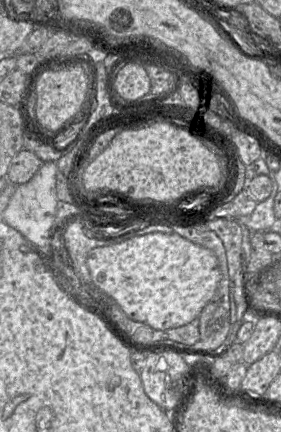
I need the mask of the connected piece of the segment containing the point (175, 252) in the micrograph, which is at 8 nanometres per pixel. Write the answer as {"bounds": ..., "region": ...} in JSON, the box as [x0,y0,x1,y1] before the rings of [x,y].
{"bounds":[87,233,221,330],"region":[[[149,233],[94,248],[88,253],[87,266],[93,284],[113,298],[129,318],[157,330],[178,328],[198,318],[221,281],[221,268],[215,253],[177,233]]]}

